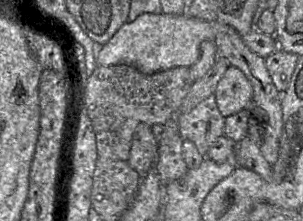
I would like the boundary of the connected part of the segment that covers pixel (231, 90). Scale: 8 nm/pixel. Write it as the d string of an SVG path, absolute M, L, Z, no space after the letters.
M229 65L214 92L220 113L227 117L247 108L252 101L253 88L245 74Z

